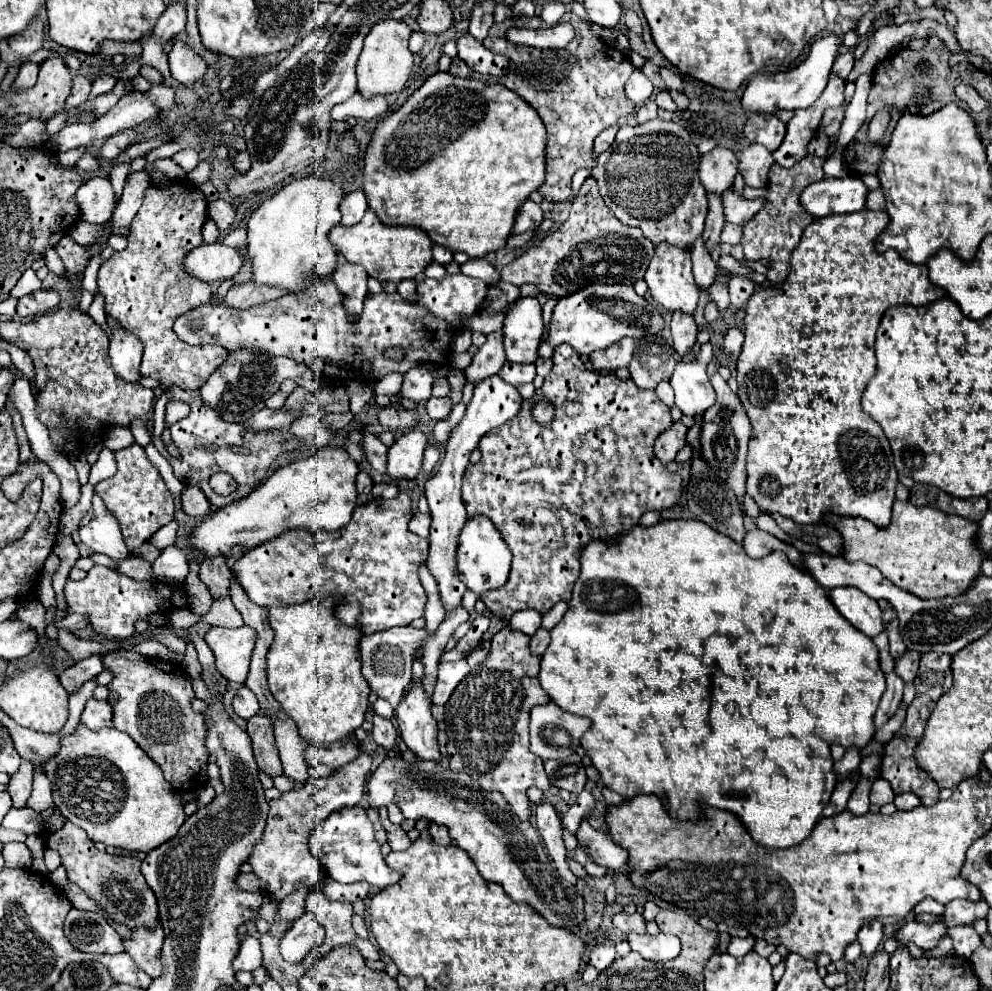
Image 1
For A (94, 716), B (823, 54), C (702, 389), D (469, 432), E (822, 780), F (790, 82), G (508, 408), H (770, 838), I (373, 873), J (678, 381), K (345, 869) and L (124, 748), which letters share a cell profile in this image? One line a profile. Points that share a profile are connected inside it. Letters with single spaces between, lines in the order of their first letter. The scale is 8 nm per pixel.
A
B F
C J
D G
E H
I K
L

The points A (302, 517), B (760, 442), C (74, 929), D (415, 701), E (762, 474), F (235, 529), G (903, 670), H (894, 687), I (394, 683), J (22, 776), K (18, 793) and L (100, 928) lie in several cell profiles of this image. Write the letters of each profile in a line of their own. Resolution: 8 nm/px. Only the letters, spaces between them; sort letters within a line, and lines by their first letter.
A F
B E
C L
D
G
H
I
J K

